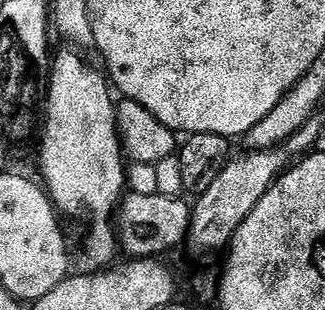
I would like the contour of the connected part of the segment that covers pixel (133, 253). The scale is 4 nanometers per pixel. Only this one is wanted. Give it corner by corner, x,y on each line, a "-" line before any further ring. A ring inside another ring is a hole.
132,192
123,195
112,216
112,228
116,233
117,243
121,251
123,248
127,252
127,257
158,258
163,255
161,252
170,252
181,240
183,243
187,239
191,205
185,204
185,199

